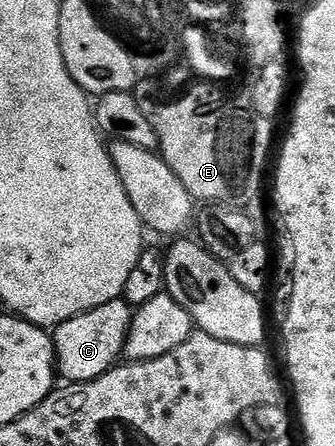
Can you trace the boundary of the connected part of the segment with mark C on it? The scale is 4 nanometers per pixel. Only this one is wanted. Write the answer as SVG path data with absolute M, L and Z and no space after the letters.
M120 299L105 303L93 311L85 311L73 319L65 319L65 323L54 326L51 342L55 348L55 368L58 376L67 383L92 381L120 364L131 330L132 316L132 306Z

